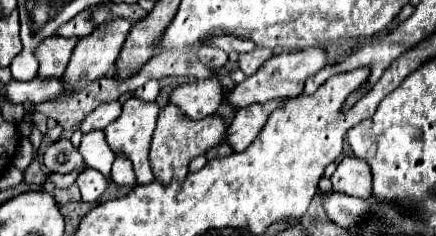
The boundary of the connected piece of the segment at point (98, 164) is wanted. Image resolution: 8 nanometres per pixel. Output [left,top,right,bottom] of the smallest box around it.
[79,130,115,182]

